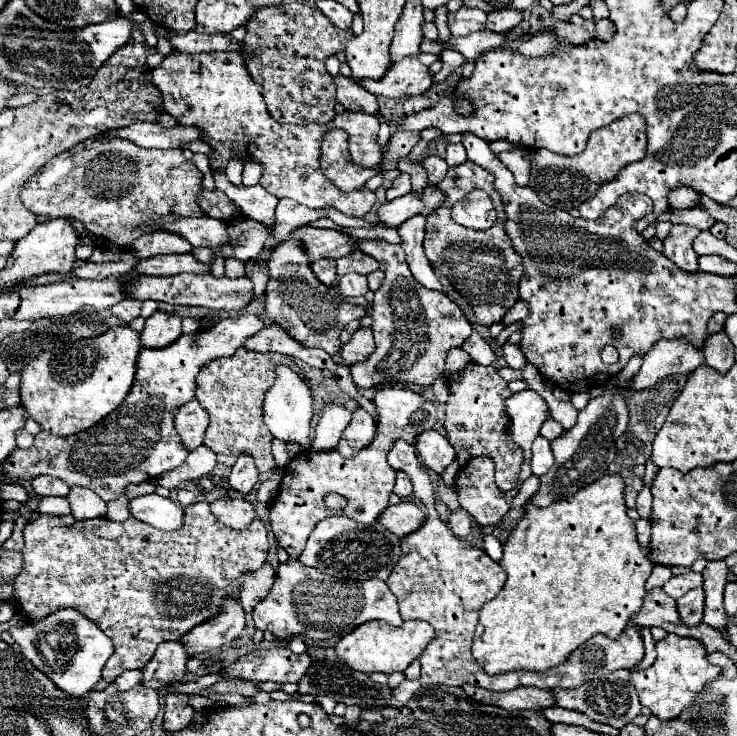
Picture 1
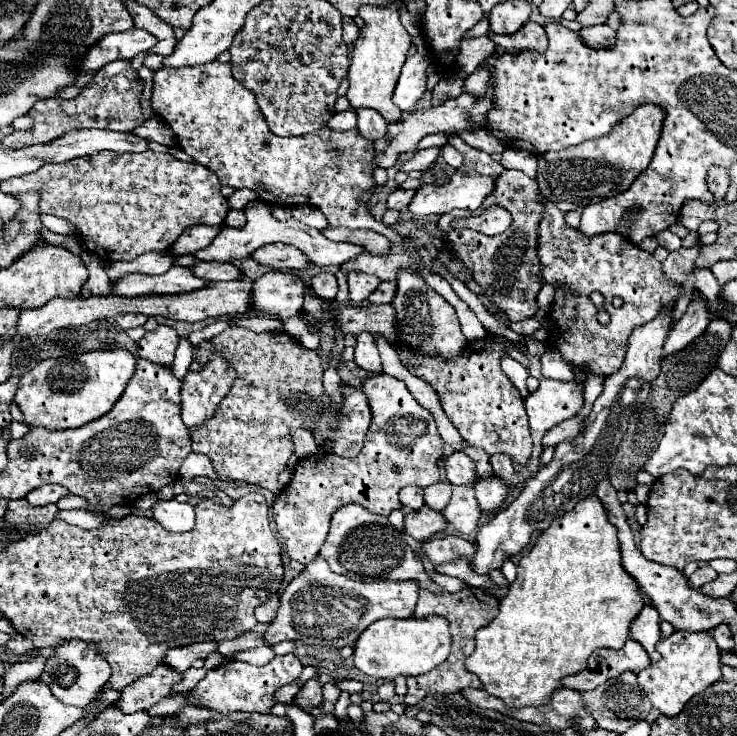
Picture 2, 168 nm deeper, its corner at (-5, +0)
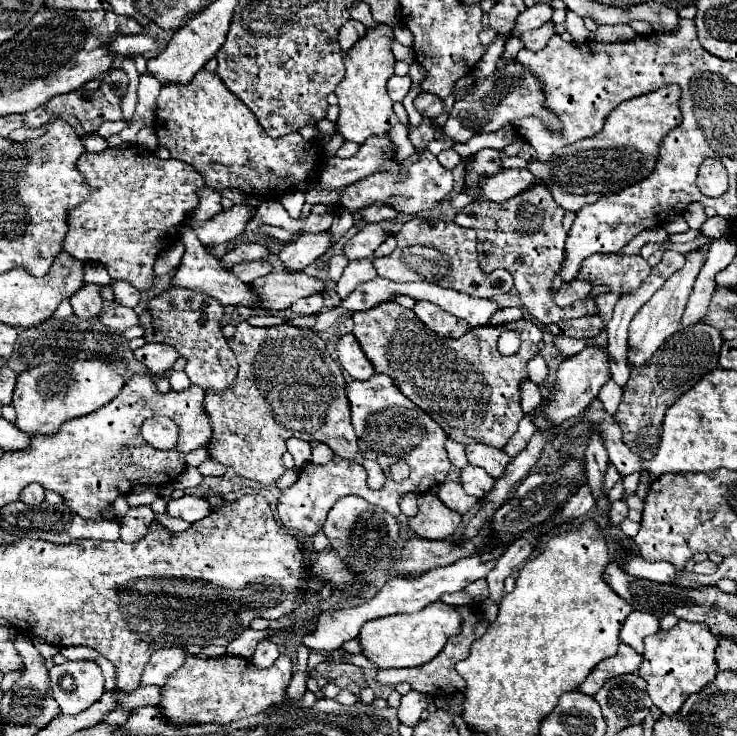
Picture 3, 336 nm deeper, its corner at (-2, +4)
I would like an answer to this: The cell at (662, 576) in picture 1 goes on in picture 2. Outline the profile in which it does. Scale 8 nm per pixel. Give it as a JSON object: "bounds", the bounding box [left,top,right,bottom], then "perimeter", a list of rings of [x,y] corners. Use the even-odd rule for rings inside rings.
{"bounds":[631,605,661,661],"perimeter":[[[645,605],[643,611],[631,623],[631,637],[643,645],[651,661],[657,661],[661,655],[655,651],[655,645],[661,640],[660,616],[655,607]]]}

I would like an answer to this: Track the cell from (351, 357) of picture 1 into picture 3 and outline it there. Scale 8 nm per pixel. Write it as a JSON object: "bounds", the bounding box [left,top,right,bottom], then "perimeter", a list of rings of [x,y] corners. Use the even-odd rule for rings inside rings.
{"bounds":[336,335,374,379],"perimeter":[[[344,335],[338,345],[336,345],[336,353],[338,353],[338,361],[340,365],[354,377],[354,379],[368,379],[374,375],[372,371],[372,363],[364,357],[364,351],[360,349],[360,343],[356,343],[356,337]]]}

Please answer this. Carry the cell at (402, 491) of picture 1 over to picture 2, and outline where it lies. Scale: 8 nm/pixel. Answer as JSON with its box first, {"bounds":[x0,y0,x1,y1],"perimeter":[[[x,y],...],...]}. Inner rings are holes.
{"bounds":[399,487,423,509],"perimeter":[[[407,487],[399,491],[399,499],[403,503],[403,507],[409,509],[421,509],[423,505],[423,489],[421,487]]]}

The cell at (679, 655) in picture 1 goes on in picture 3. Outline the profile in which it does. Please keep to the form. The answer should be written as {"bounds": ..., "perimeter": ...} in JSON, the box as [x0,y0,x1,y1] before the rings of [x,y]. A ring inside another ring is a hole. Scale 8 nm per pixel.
{"bounds":[638,621,718,715],"perimeter":[[[678,621],[670,631],[650,635],[644,645],[644,661],[638,675],[646,681],[646,691],[652,703],[666,715],[678,713],[688,695],[698,693],[702,687],[712,683],[718,673],[718,665],[714,661],[718,637],[712,635],[704,623]]]}

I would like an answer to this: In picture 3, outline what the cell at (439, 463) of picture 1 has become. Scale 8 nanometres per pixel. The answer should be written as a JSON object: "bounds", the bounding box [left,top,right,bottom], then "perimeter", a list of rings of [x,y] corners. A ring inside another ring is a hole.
{"bounds":[460,465,494,497],"perimeter":[[[466,465],[460,469],[460,485],[464,487],[464,491],[468,495],[474,495],[474,497],[484,497],[486,491],[490,491],[494,479],[480,467],[476,465]]]}

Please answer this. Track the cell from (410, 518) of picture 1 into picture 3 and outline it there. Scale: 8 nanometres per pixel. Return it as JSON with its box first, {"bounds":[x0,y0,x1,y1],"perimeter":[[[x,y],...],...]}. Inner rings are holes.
{"bounds":[408,495,462,539],"perimeter":[[[418,495],[418,515],[408,519],[410,529],[424,539],[444,539],[450,537],[462,521],[462,515],[450,511],[436,495]]]}

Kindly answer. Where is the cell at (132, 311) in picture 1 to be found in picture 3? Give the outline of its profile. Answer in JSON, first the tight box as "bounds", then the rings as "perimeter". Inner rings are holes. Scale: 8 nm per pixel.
{"bounds":[100,289,140,333],"perimeter":[[[102,289],[102,297],[104,297],[104,305],[102,305],[102,313],[100,313],[100,321],[110,327],[114,333],[122,333],[132,325],[138,325],[140,319],[136,315],[134,309],[130,307],[120,307],[112,303],[112,289]]]}

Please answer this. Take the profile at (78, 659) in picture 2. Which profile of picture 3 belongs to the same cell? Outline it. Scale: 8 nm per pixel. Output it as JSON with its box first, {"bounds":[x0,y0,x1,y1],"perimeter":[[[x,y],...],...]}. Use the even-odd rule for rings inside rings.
{"bounds":[50,661,104,715],"perimeter":[[[66,661],[50,669],[52,695],[62,713],[76,715],[104,693],[104,677],[96,661]]]}

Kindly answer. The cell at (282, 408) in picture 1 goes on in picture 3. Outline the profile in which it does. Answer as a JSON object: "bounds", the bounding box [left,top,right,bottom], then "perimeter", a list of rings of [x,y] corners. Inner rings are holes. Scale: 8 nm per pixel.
{"bounds":[286,437,312,469],"perimeter":[[[292,437],[292,439],[286,441],[286,445],[288,445],[288,451],[292,453],[292,457],[294,457],[298,469],[300,469],[304,463],[310,461],[310,451],[312,451],[312,447],[310,447],[308,441],[302,441],[302,439]]]}

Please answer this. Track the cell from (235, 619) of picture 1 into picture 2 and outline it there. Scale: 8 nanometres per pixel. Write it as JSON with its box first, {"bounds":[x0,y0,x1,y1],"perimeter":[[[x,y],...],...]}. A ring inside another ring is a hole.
{"bounds":[163,641,217,673],"perimeter":[[[207,641],[207,643],[195,643],[195,645],[187,645],[187,647],[169,649],[163,657],[163,665],[175,669],[177,673],[183,673],[191,667],[191,663],[195,659],[205,659],[207,655],[211,655],[215,651],[215,647],[217,647],[215,641]]]}

